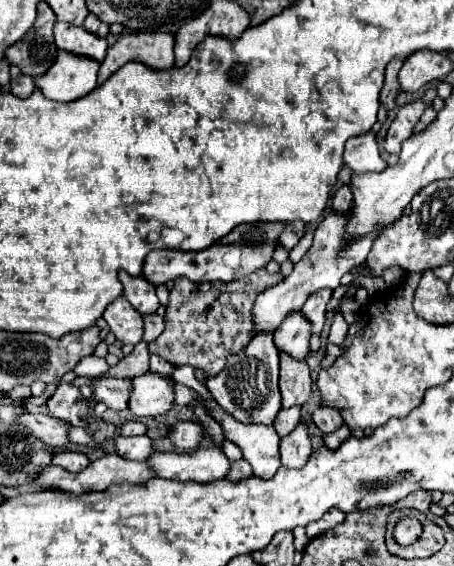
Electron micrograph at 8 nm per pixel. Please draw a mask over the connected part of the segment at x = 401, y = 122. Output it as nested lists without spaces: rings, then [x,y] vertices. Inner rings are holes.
[[[430,88],[430,90],[426,90],[426,94],[424,94],[422,98],[404,104],[404,106],[398,110],[394,122],[392,122],[390,128],[388,128],[386,140],[384,140],[386,152],[390,152],[390,154],[400,154],[402,142],[412,136],[416,122],[420,120],[420,116],[422,116],[424,110],[432,104],[434,98],[436,98],[436,90]]]

